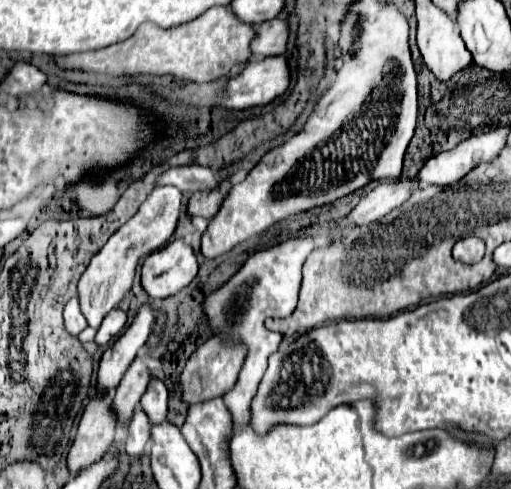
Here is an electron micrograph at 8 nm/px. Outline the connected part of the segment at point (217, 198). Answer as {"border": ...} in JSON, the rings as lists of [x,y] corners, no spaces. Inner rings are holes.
{"border":[[[223,183],[213,189],[213,191],[195,191],[193,197],[189,199],[189,215],[191,217],[211,217],[215,213],[219,213],[221,205],[223,205],[223,199],[225,199],[227,191],[223,189]]]}

